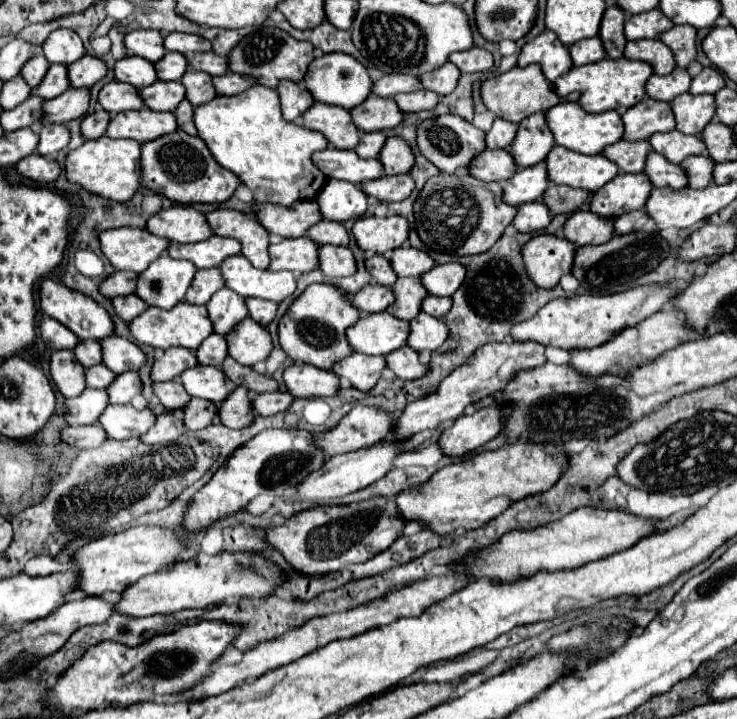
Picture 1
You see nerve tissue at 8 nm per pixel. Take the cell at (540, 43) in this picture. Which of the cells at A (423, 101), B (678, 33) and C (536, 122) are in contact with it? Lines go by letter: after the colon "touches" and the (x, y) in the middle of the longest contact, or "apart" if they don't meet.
A: apart
B: apart
C: apart

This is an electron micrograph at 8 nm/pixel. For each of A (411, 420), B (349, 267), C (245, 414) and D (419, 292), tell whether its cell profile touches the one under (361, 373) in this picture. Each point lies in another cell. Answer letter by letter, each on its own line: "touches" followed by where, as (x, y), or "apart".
A: apart
B: apart
C: apart
D: apart

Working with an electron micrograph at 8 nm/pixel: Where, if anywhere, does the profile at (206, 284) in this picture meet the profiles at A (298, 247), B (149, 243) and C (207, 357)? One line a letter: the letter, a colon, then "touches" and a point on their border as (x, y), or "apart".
A: apart
B: apart
C: apart

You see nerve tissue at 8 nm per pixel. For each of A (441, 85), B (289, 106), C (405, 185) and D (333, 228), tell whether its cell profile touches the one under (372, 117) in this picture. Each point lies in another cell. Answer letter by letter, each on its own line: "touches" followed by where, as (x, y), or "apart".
A: apart
B: apart
C: apart
D: apart

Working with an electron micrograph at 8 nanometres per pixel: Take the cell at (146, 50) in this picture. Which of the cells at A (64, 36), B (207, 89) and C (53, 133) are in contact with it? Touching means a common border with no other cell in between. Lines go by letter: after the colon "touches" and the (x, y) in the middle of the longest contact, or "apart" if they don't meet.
A: apart
B: apart
C: apart

